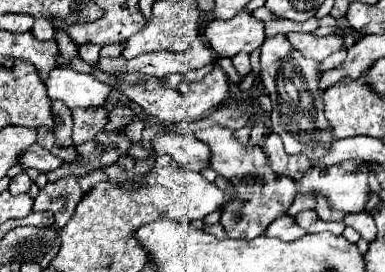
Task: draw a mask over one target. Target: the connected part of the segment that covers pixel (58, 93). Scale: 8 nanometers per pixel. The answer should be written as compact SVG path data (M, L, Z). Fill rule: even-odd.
M55 68L45 86L51 100L63 100L71 110L103 106L111 92L109 84L71 68Z

